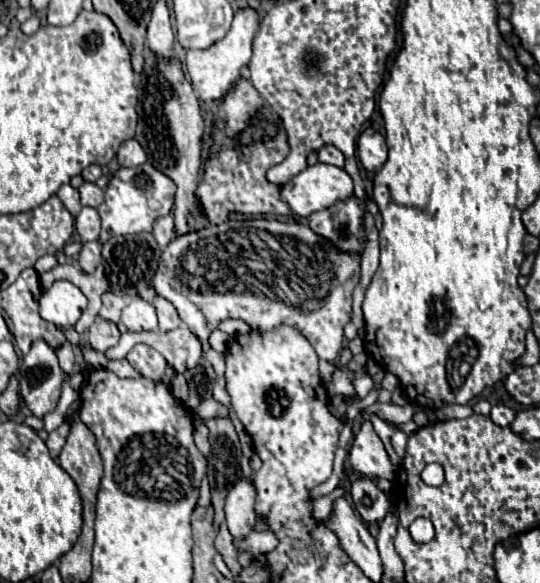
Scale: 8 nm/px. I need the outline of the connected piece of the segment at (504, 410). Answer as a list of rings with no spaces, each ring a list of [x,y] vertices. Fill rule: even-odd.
[[[502,404],[494,406],[492,412],[490,412],[490,418],[492,418],[498,426],[508,426],[508,424],[512,424],[512,422],[514,422],[514,416],[516,416],[516,414],[512,412],[512,408],[502,406]]]

